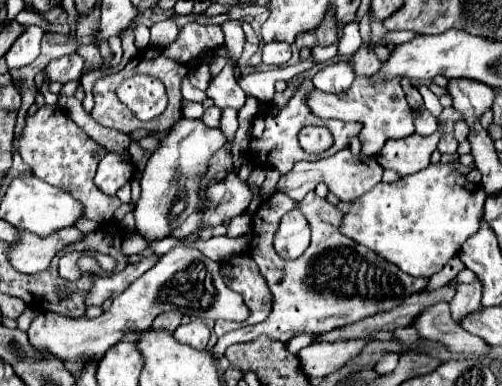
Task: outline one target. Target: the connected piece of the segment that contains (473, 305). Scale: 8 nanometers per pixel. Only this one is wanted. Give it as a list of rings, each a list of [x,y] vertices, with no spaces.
[[[478,278],[470,284],[458,284],[456,296],[450,302],[452,318],[456,322],[460,322],[460,316],[466,316],[468,312],[480,310],[480,306],[482,306],[480,298],[482,298],[482,282]]]

